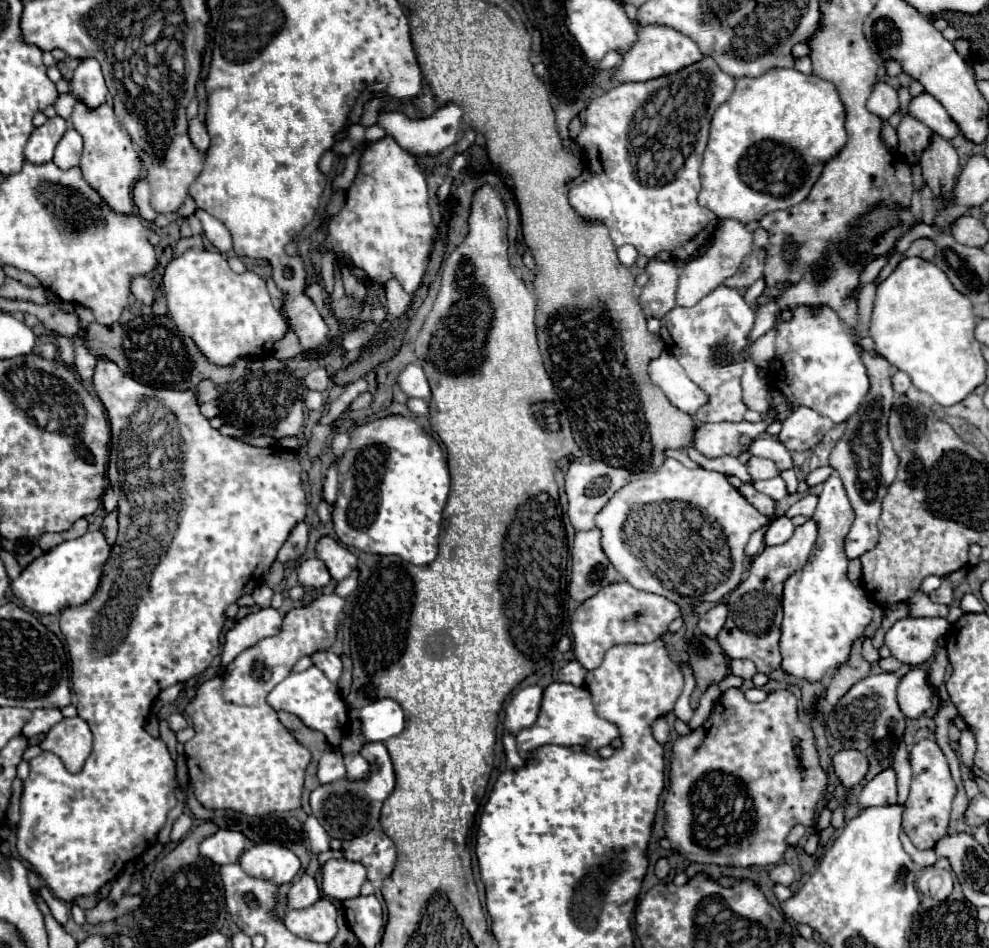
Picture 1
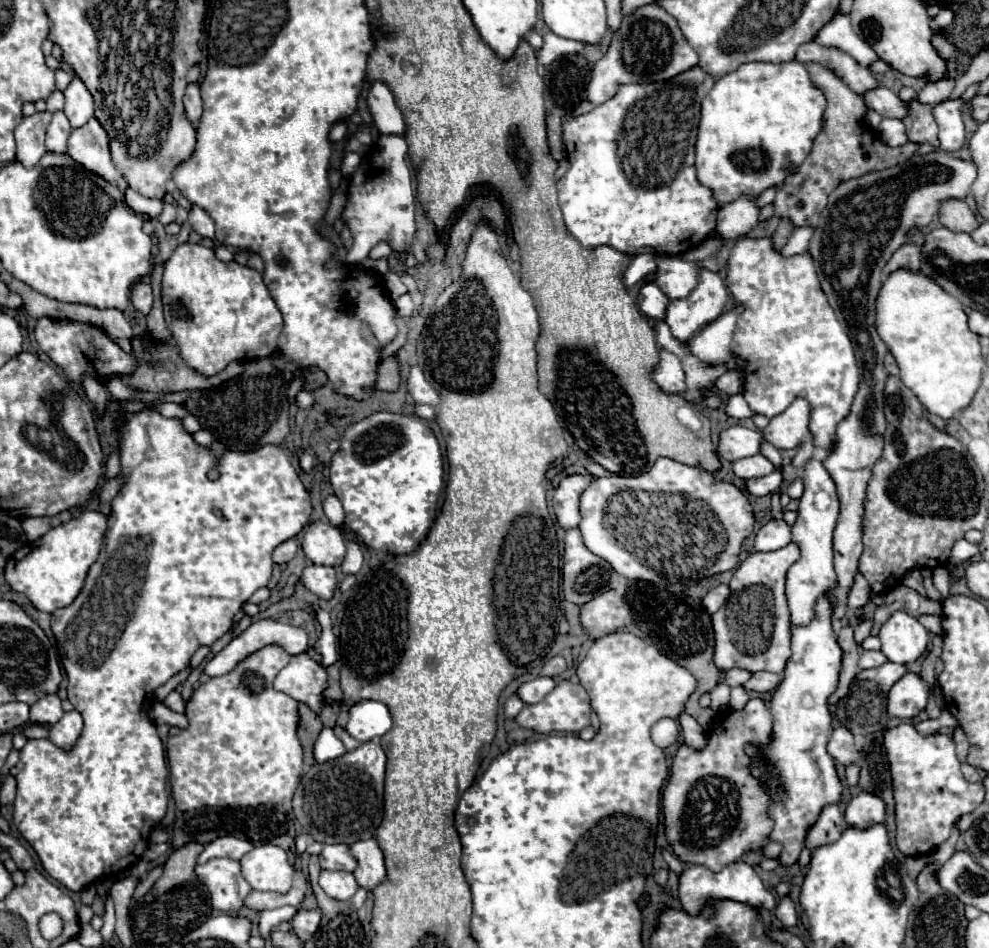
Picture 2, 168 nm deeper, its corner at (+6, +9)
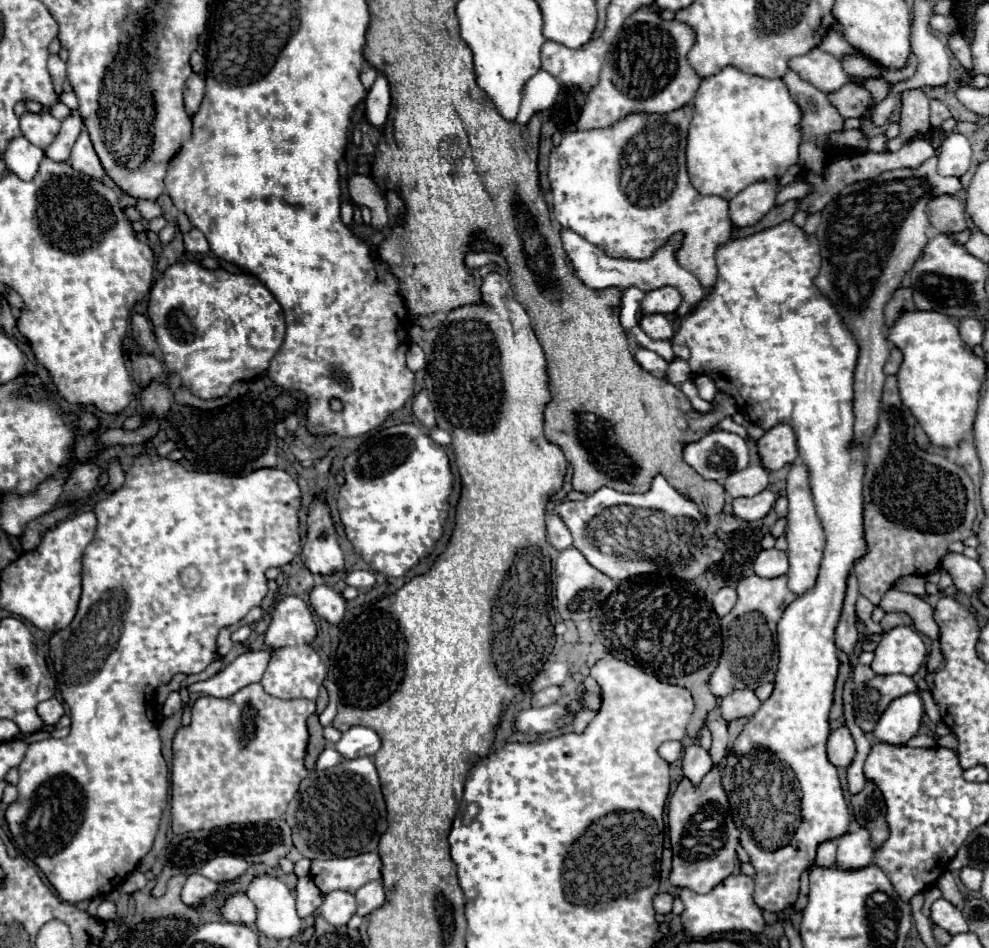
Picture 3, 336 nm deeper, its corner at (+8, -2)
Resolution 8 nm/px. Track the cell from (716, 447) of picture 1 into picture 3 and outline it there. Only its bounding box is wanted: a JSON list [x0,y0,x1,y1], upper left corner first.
[670,220,868,912]

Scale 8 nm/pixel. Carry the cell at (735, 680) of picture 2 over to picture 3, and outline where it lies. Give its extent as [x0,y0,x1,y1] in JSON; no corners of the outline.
[720,688,762,722]

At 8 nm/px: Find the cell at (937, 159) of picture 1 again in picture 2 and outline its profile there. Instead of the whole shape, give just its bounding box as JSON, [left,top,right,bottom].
[904,101,940,151]

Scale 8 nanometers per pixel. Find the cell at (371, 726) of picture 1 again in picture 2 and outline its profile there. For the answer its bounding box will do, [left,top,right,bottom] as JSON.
[346,701,392,743]

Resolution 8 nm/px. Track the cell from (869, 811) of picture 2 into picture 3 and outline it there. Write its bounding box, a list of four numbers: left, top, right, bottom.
[836,828,872,870]

